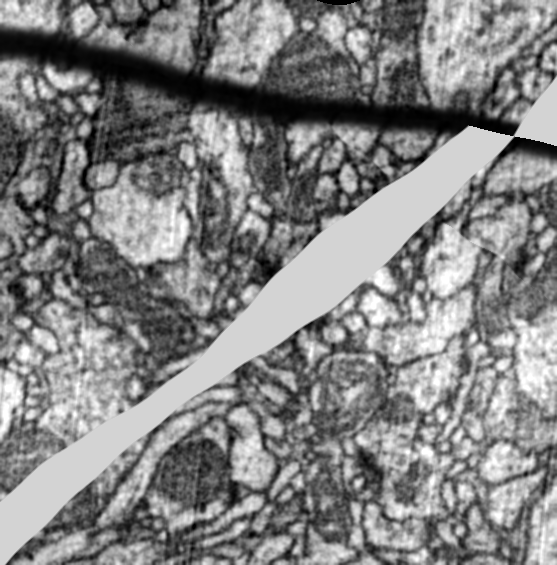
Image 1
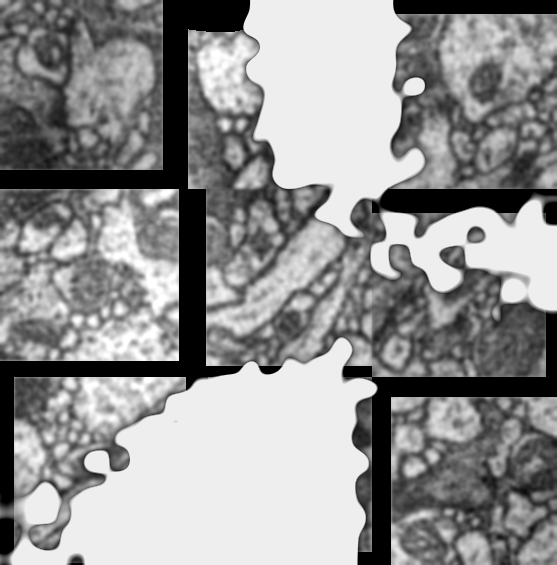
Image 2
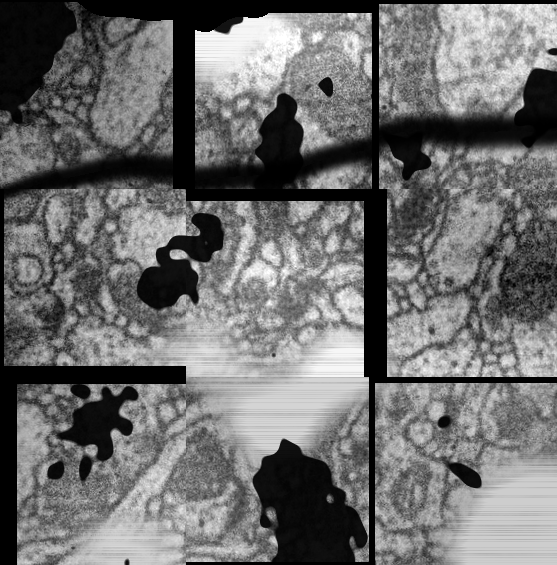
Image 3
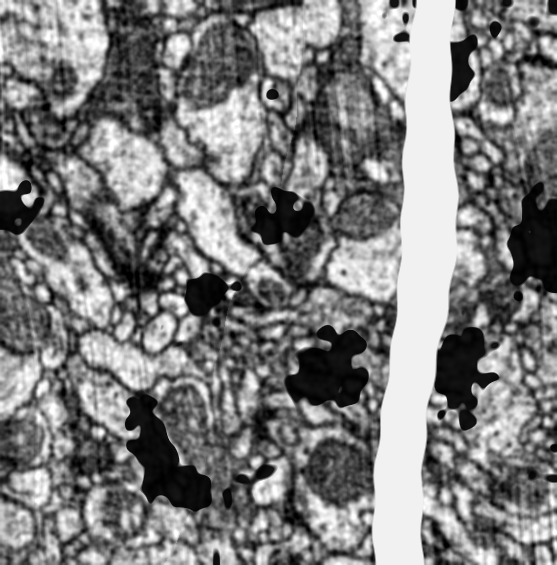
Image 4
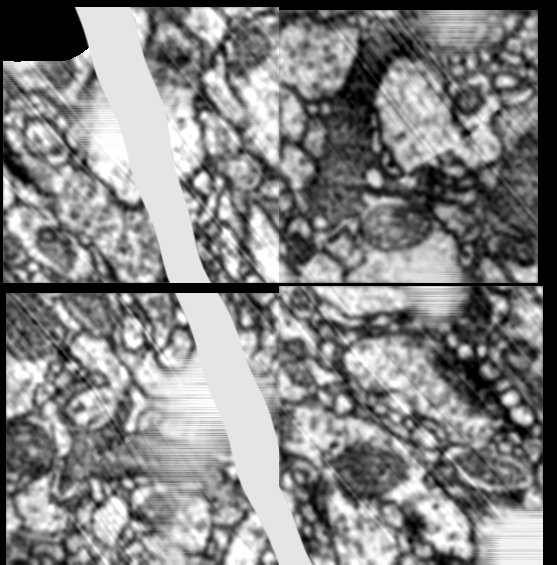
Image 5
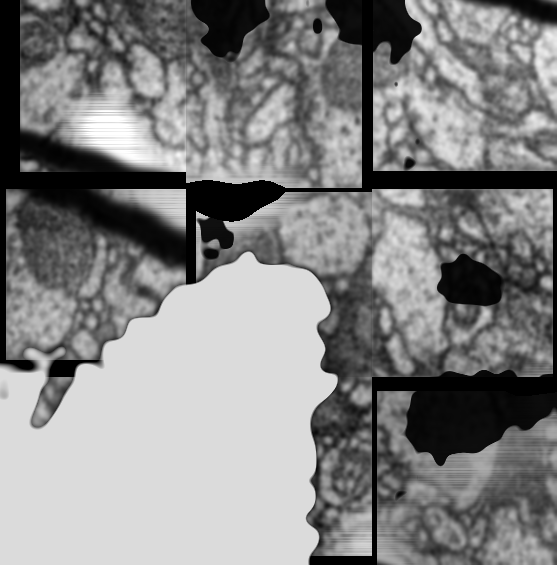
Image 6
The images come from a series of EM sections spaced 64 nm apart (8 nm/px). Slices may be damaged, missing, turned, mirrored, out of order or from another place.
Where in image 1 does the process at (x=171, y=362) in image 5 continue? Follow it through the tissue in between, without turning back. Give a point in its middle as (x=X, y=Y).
(x=381, y=312)

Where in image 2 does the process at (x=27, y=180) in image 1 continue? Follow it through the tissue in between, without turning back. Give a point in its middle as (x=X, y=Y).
(x=38, y=233)

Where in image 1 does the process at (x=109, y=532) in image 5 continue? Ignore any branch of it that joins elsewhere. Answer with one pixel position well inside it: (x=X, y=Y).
(x=465, y=494)

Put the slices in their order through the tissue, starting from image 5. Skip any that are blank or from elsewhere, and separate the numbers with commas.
5, 2, 6, 4, 3, 1

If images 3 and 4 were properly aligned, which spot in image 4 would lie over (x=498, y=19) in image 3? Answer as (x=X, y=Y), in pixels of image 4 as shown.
(x=40, y=2)

